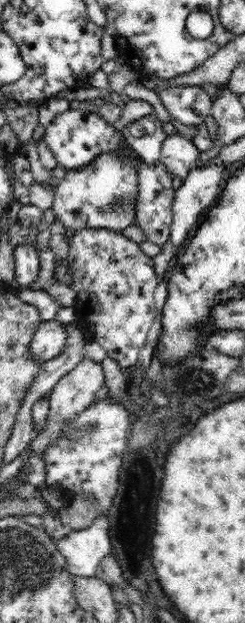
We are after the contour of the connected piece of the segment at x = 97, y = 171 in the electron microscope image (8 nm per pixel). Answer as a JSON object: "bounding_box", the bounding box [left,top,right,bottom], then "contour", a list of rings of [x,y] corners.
{"bounding_box":[49,114,167,232],"contour":[[[153,114],[143,117],[142,121],[145,119],[155,123],[156,132],[153,135],[140,131],[138,124],[129,123],[120,131],[122,142],[116,150],[103,152],[92,162],[67,170],[62,180],[56,183],[55,199],[49,214],[55,213],[63,221],[64,227],[73,226],[75,231],[89,228],[123,232],[127,227],[136,225],[135,197],[139,195],[139,163],[147,167],[160,163],[160,148],[167,137]]]}

